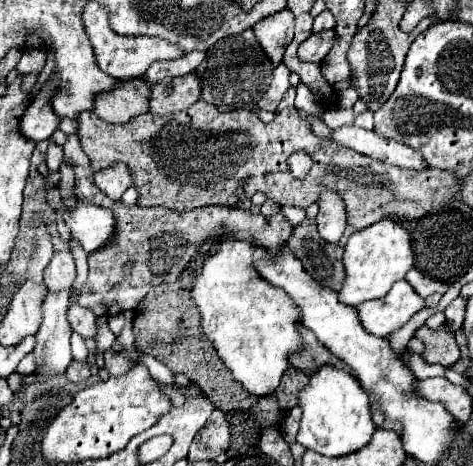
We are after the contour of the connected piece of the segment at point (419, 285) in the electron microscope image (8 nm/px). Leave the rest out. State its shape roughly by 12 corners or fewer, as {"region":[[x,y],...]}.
{"region":[[416,268],[406,274],[414,290],[426,298],[446,294],[450,282],[426,278]]}

